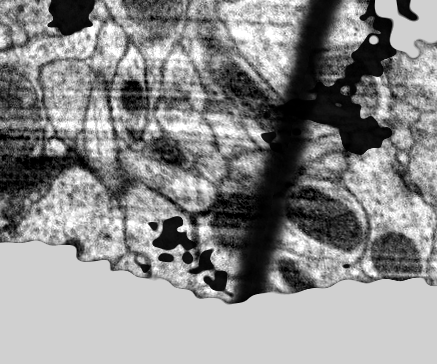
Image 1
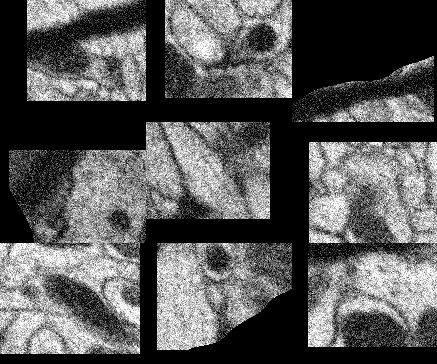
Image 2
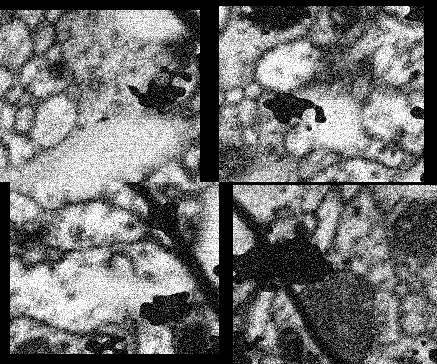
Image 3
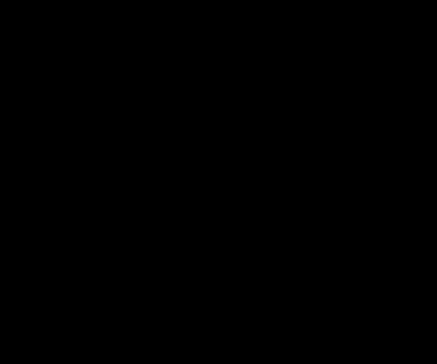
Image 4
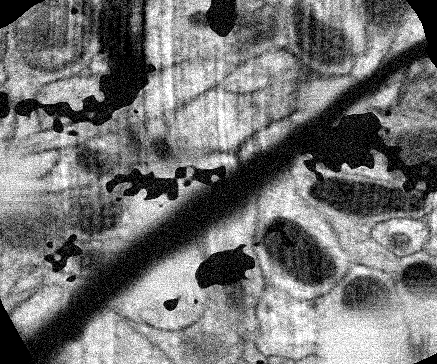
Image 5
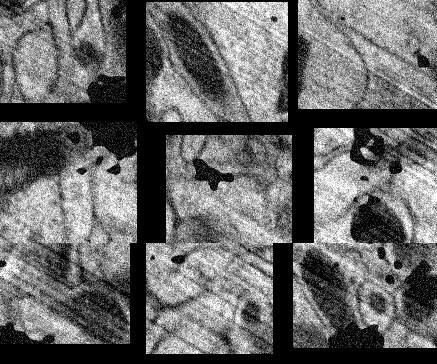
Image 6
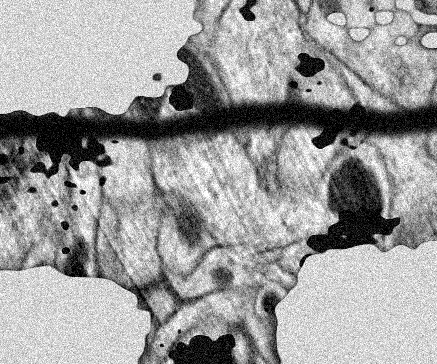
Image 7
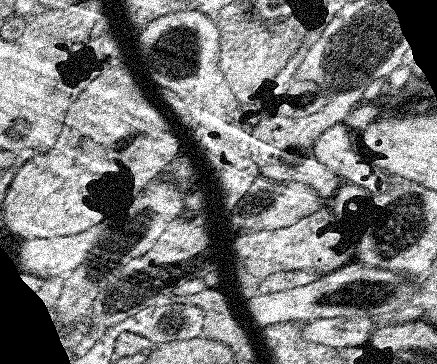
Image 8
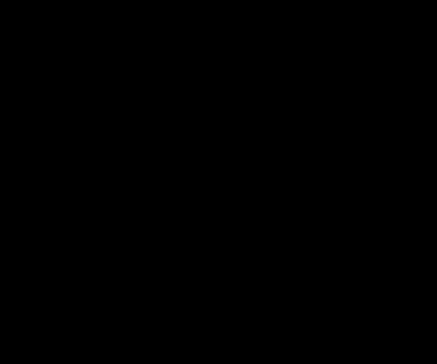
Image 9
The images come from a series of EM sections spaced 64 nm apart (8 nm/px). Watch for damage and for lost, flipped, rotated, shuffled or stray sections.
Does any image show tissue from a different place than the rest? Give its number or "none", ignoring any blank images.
3

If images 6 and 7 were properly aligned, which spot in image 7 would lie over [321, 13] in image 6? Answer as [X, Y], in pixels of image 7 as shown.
[313, 48]

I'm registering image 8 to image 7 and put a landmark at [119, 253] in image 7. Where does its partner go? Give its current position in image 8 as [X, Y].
[312, 256]

